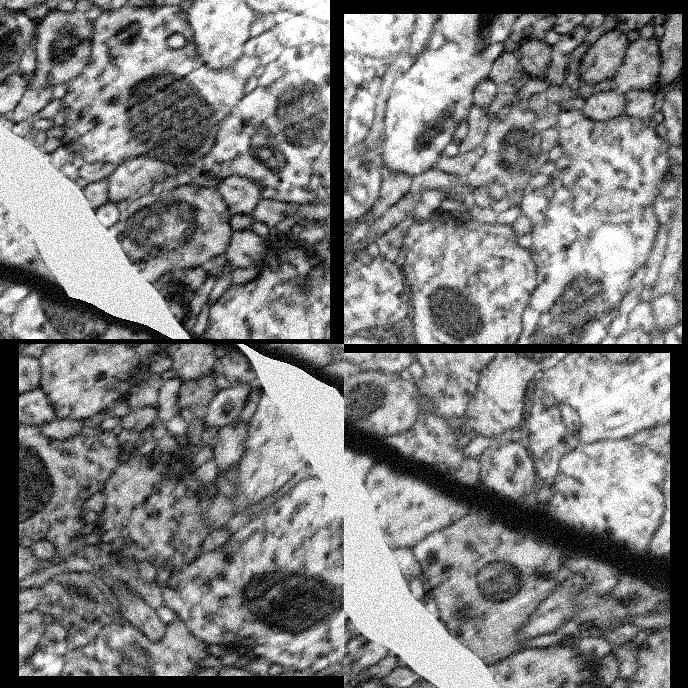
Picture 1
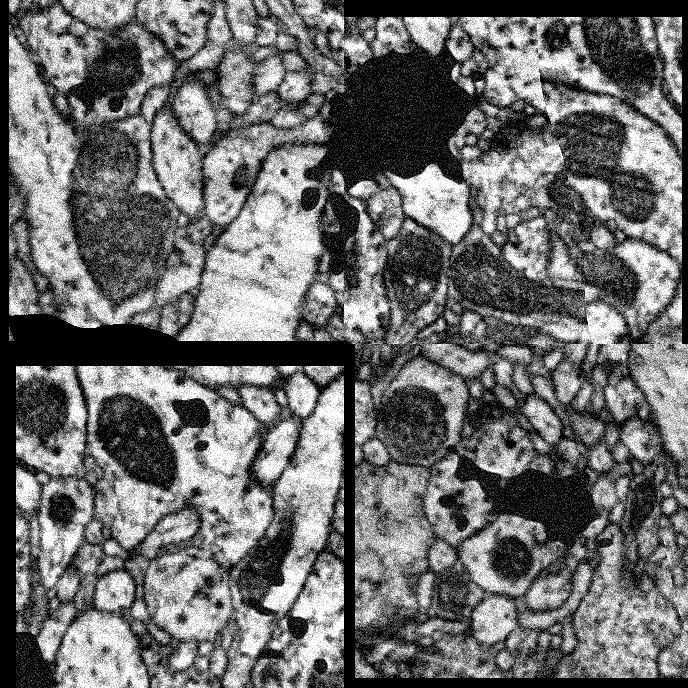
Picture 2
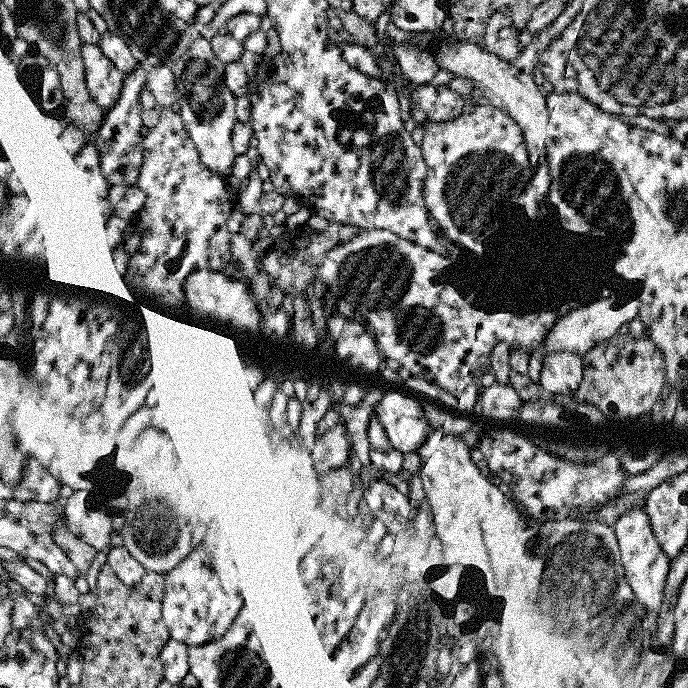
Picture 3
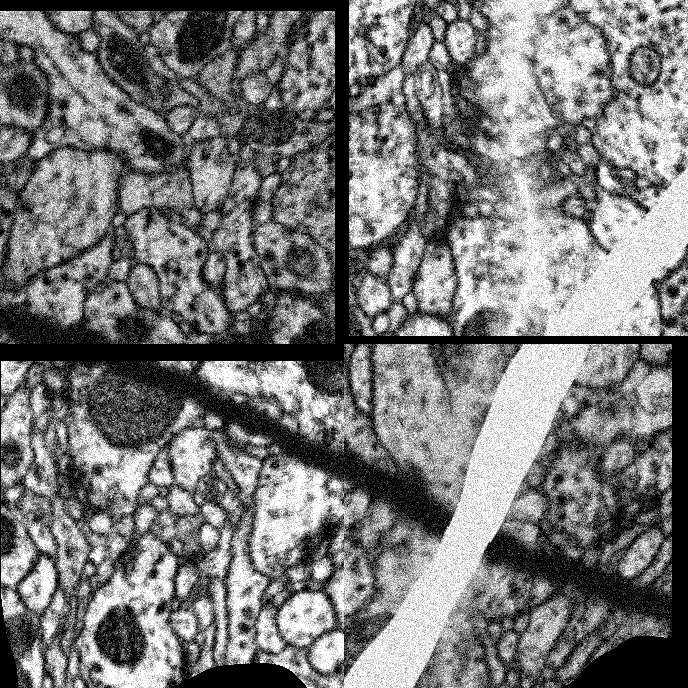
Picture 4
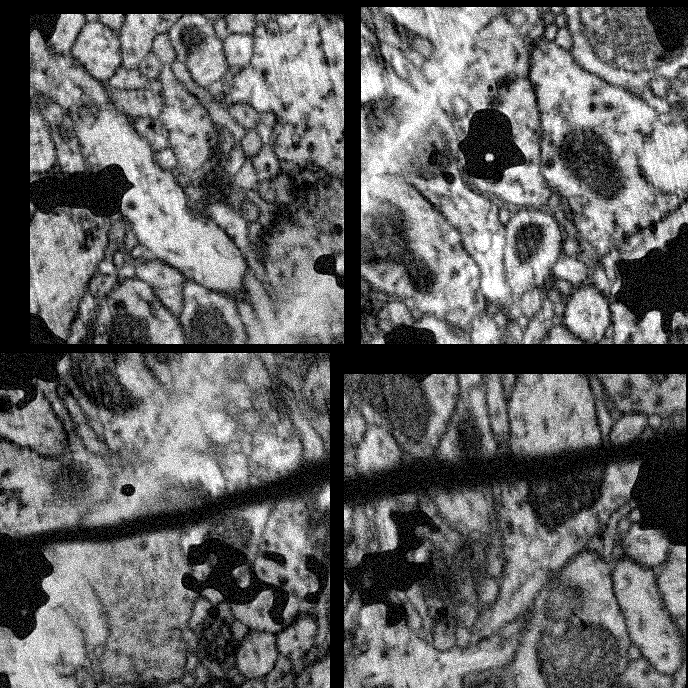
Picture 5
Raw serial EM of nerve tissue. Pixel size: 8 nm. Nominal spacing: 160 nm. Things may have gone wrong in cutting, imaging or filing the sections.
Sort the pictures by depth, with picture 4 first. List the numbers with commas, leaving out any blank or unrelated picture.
4, 1, 5, 2, 3

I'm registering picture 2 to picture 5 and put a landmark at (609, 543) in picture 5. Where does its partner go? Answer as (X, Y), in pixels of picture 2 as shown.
(153, 121)

